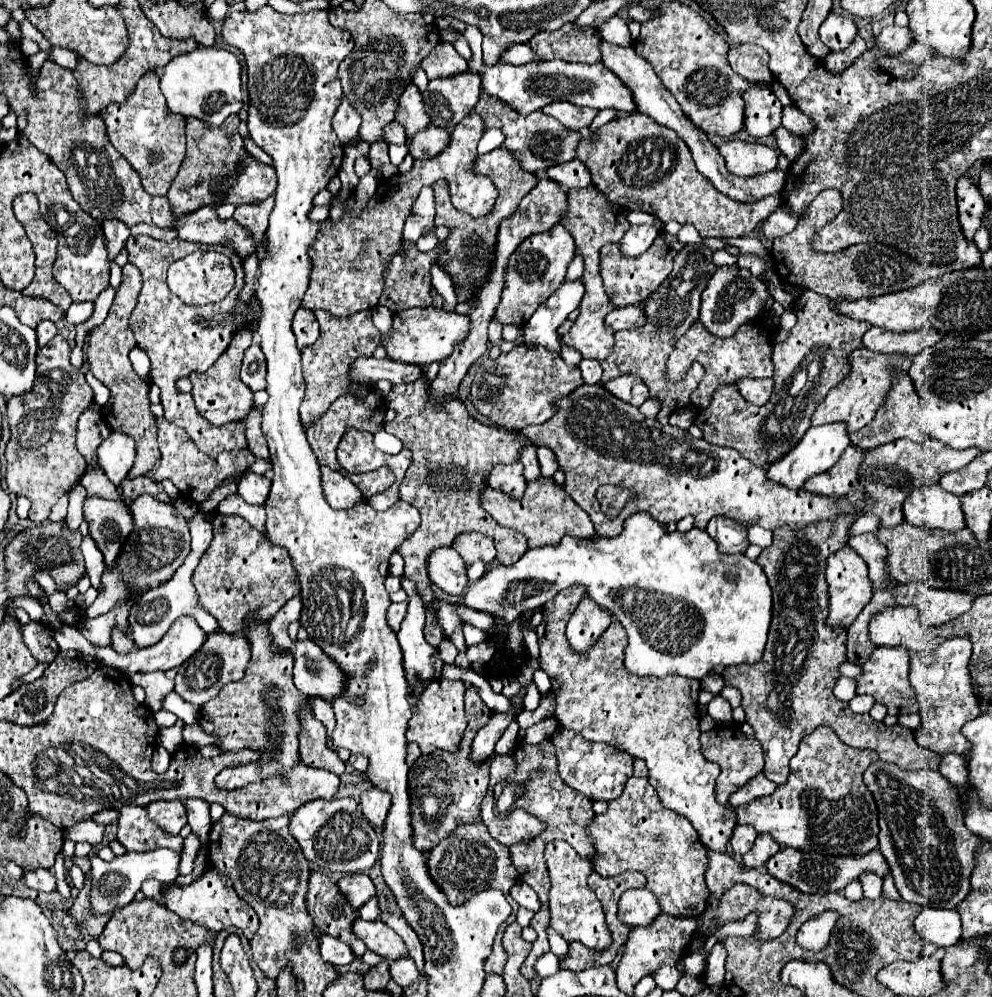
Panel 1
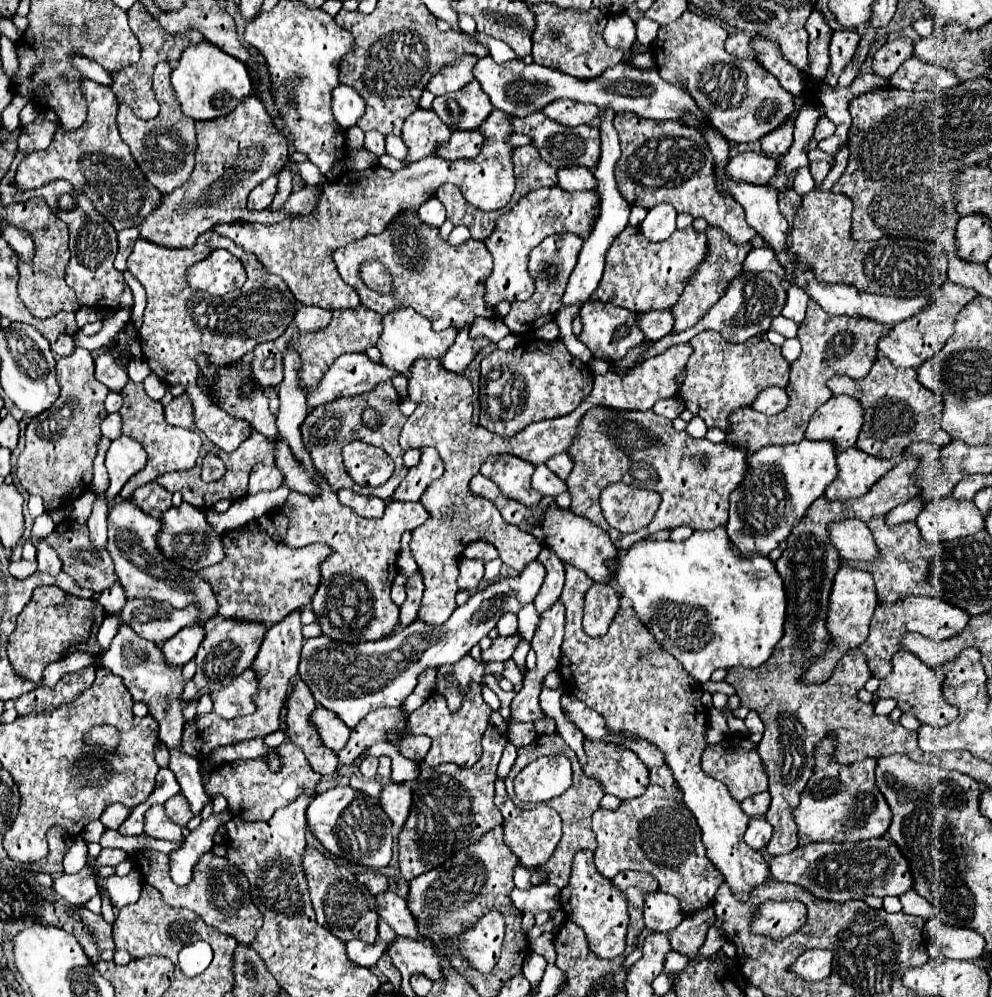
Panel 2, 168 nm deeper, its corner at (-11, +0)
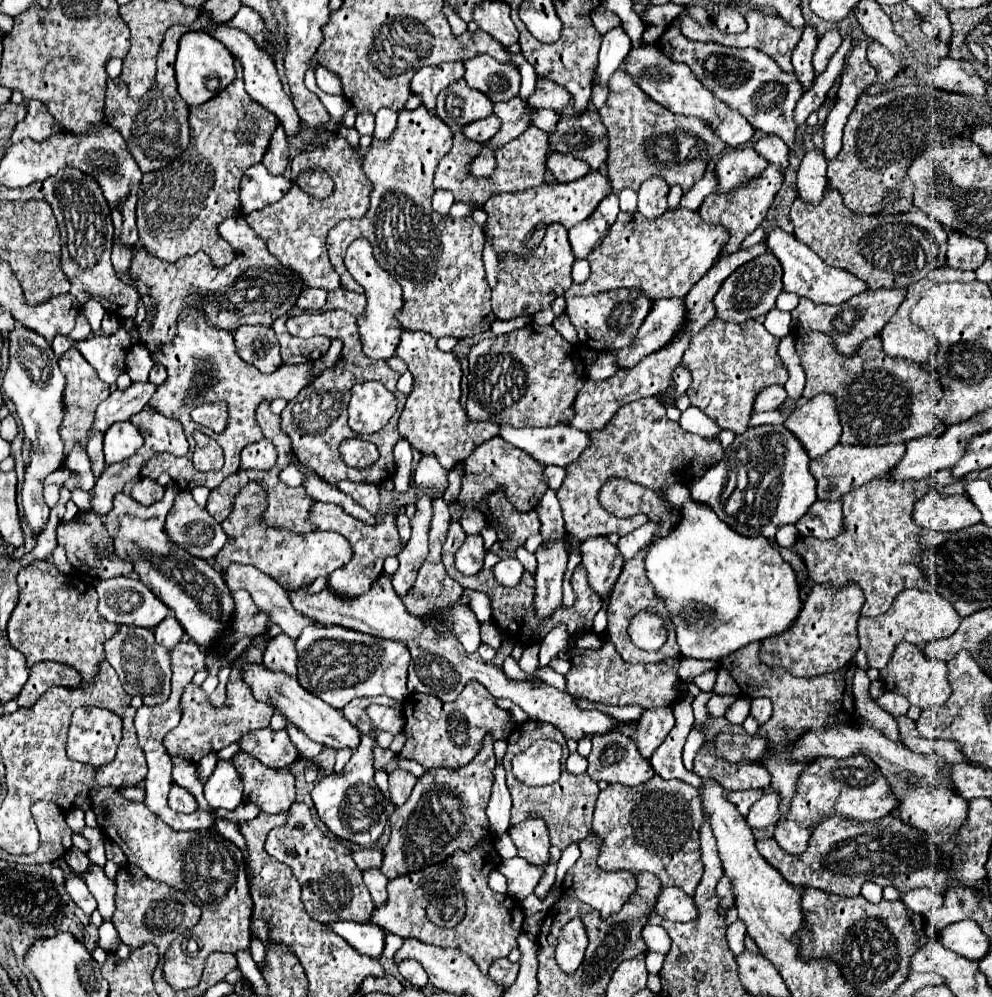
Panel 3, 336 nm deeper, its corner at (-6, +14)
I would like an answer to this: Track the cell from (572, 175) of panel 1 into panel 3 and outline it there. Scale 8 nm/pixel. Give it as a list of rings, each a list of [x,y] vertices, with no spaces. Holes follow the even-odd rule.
[[[554,152],[548,158],[546,166],[558,182],[574,182],[590,172],[590,166],[586,162],[570,156],[570,154],[558,154],[558,152]]]

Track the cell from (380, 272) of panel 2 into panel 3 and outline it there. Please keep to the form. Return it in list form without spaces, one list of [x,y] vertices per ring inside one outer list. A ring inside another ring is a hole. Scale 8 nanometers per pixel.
[[[356,240],[350,244],[348,252],[346,252],[346,258],[344,258],[344,264],[348,268],[348,272],[352,274],[352,278],[364,286],[364,294],[366,294],[366,300],[368,300],[368,306],[366,306],[366,314],[362,320],[358,320],[358,328],[360,328],[360,340],[362,340],[362,350],[368,358],[382,358],[382,360],[388,360],[396,354],[396,348],[398,348],[398,340],[404,332],[402,324],[398,322],[398,312],[402,312],[402,288],[400,284],[396,282],[394,276],[390,276],[376,260],[374,260],[374,254],[372,254],[372,248],[370,248],[370,242],[368,240]]]

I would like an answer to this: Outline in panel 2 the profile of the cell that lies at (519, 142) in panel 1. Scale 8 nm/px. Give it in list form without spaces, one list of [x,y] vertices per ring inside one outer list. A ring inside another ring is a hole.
[[[543,112],[529,114],[527,118],[513,118],[513,130],[521,134],[529,134],[533,138],[533,144],[537,146],[541,158],[555,166],[555,168],[573,168],[573,166],[583,166],[583,168],[595,168],[599,162],[599,128],[595,126],[575,126],[567,128],[561,124],[555,124],[549,120]]]

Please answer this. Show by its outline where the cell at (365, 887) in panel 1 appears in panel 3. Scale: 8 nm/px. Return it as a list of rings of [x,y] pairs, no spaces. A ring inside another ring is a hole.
[[[364,848],[364,850],[356,850],[352,852],[352,858],[356,862],[356,866],[364,872],[370,868],[380,868],[382,866],[382,854],[374,848]]]

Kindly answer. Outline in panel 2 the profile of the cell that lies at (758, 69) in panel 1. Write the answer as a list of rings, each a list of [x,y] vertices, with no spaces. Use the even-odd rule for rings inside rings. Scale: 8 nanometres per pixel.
[[[733,32],[729,34],[729,38],[725,40],[725,48],[731,56],[735,58],[747,58],[747,60],[755,60],[755,56],[751,54],[751,46],[749,46],[751,38],[745,32]]]

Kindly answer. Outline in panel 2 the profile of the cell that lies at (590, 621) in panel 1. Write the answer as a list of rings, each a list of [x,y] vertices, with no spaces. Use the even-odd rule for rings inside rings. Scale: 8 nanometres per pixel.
[[[593,584],[585,592],[585,606],[583,606],[583,630],[589,636],[603,636],[611,618],[619,610],[619,596],[611,586]]]

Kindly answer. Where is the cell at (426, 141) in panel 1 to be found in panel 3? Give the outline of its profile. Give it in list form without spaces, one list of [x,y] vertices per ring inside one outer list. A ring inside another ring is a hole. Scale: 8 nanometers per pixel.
[[[490,114],[482,120],[476,120],[474,124],[468,124],[466,128],[462,128],[462,132],[474,142],[486,142],[498,132],[498,128],[500,128],[500,120],[494,114]]]

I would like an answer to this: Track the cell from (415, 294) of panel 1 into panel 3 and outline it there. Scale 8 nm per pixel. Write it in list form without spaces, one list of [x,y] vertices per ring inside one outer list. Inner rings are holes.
[[[416,108],[416,110],[402,110],[398,114],[396,130],[388,140],[376,140],[372,142],[368,154],[364,156],[364,172],[372,180],[374,190],[370,196],[370,210],[360,220],[342,220],[338,222],[326,240],[328,256],[334,266],[334,270],[340,274],[340,282],[346,290],[362,292],[364,288],[352,280],[350,272],[344,266],[344,254],[346,248],[358,240],[366,238],[370,240],[374,248],[374,256],[382,268],[386,268],[402,286],[404,290],[404,308],[398,316],[402,326],[406,330],[424,330],[432,334],[434,338],[442,336],[456,336],[466,338],[474,334],[482,334],[490,328],[492,318],[492,306],[490,306],[490,288],[484,280],[484,262],[482,262],[482,250],[484,250],[484,232],[482,226],[474,224],[470,218],[454,220],[450,216],[436,214],[430,198],[432,198],[432,178],[434,170],[444,154],[452,148],[452,130],[428,108]]]

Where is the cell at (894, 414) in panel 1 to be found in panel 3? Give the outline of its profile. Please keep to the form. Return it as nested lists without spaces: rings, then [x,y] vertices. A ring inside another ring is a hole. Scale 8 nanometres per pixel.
[[[820,332],[798,336],[796,350],[806,372],[804,398],[820,392],[836,396],[840,424],[844,428],[842,444],[904,444],[928,434],[940,436],[946,430],[932,412],[942,398],[942,386],[936,376],[912,360],[886,356],[878,336],[866,340],[858,354],[850,358],[840,356],[832,340]]]

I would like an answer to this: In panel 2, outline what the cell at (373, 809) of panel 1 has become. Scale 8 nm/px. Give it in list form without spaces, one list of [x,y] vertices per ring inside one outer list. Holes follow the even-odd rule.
[[[391,782],[391,784],[383,786],[383,792],[381,792],[379,802],[381,802],[383,810],[387,812],[387,816],[393,820],[393,824],[395,824],[397,830],[405,824],[405,820],[409,816],[411,798],[413,798],[413,792],[405,784]]]

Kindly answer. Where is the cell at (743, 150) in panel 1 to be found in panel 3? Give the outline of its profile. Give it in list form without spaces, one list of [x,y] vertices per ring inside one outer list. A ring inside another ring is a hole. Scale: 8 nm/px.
[[[734,148],[730,152],[724,152],[716,162],[718,174],[716,192],[728,192],[732,188],[738,188],[746,180],[762,174],[762,168],[766,166],[768,160],[764,156],[758,156],[754,148]]]

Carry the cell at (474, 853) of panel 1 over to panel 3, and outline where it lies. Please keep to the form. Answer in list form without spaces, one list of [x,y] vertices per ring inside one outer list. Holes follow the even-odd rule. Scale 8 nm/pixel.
[[[486,836],[486,840],[476,844],[470,852],[454,852],[442,864],[398,876],[398,880],[388,884],[388,902],[374,910],[372,922],[402,938],[418,938],[432,946],[458,948],[468,954],[482,972],[488,972],[494,960],[506,958],[514,948],[518,948],[518,936],[524,932],[522,920],[512,916],[516,902],[510,896],[500,898],[494,890],[488,888],[488,876],[498,868],[498,864],[500,856],[494,848],[494,838]],[[458,892],[462,892],[466,902],[464,918],[454,928],[440,928],[432,924],[426,916],[426,908],[430,904],[442,902],[442,898],[456,896]]]

